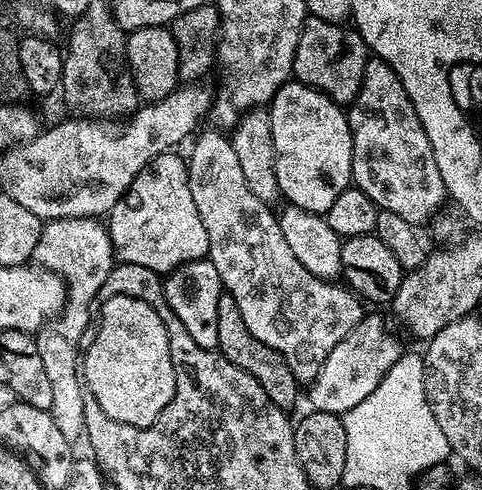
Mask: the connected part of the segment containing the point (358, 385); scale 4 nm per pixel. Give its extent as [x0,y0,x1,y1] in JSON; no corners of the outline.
[308,314,403,416]

